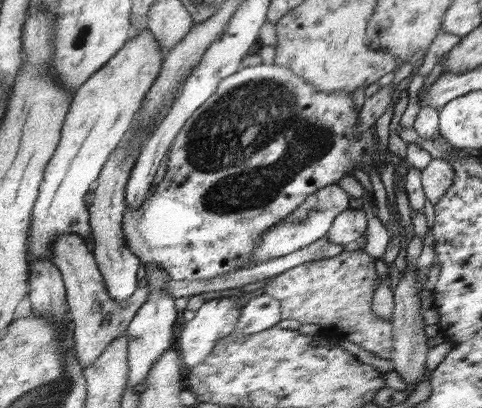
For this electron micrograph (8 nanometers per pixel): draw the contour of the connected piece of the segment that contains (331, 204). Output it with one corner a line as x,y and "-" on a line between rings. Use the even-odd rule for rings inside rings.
338,184
316,191
316,194
307,198
305,203
302,203
302,206
299,206
290,217
282,219
282,222
262,234
261,242
250,255
250,264
256,265
268,259
278,259
278,257
293,254
295,251
308,247
311,243
318,242
318,239
326,238
338,216
350,209
350,199
348,193

